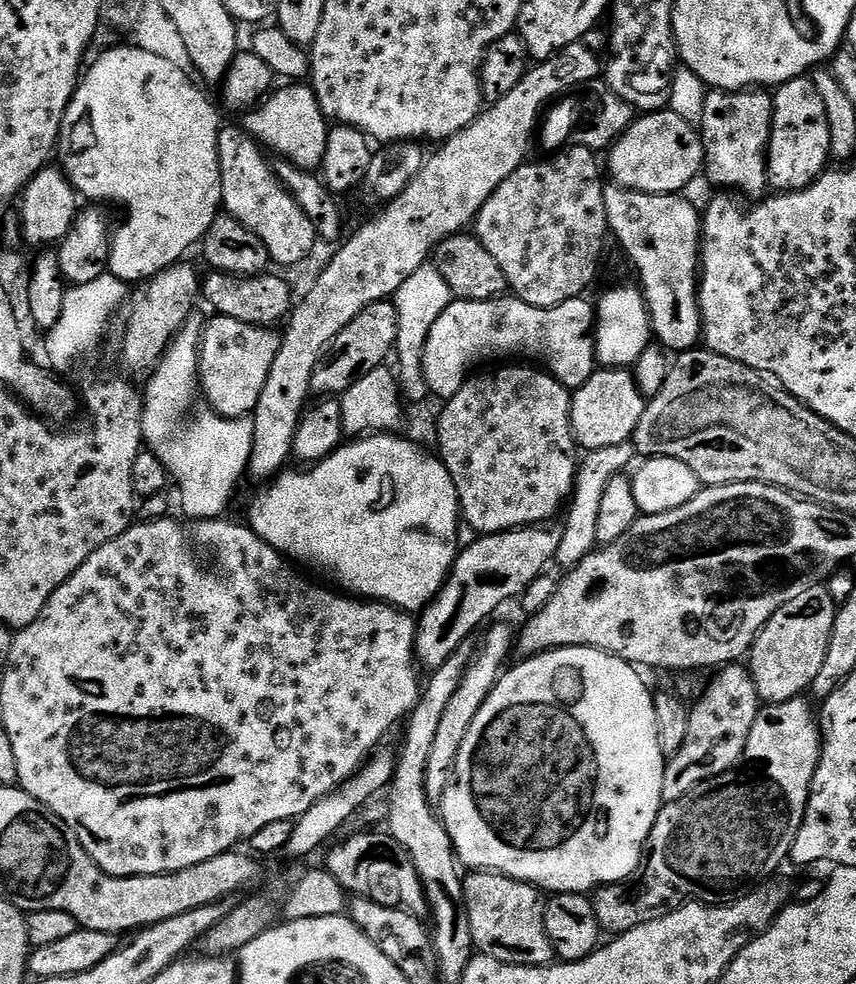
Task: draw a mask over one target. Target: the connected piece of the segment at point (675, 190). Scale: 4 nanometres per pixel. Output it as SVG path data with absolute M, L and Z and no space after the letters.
M665 110L663 112L649 112L647 114L640 114L632 121L632 125L628 127L627 131L623 133L616 140L615 144L611 148L607 149L606 157L608 156L608 164L606 160L606 172L612 175L611 183L617 188L625 188L631 192L641 192L642 194L658 194L659 196L671 196L673 194L680 194L685 191L684 187L691 182L697 175L698 177L704 171L704 144L700 141L700 134L697 127L684 118L678 118L678 114L674 114L671 110Z

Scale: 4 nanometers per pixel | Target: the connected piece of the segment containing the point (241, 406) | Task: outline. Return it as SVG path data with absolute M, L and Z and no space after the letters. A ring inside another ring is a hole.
M213 315L211 319L209 324L203 325L200 337L199 391L203 399L204 396L208 399L207 407L216 415L229 418L248 416L258 406L262 386L266 386L270 366L274 366L281 333L225 316Z

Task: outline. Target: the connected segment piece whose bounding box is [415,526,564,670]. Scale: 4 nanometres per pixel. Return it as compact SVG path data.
M533 526L518 528L511 532L493 532L481 535L468 549L461 551L452 563L452 570L448 574L447 582L442 590L419 613L416 620L416 662L421 669L431 670L442 666L458 650L462 641L473 635L472 631L483 622L487 616L492 616L508 599L519 598L524 595L526 586L530 582L541 579L545 575L544 567L556 559L556 551L562 542L563 527L548 528L552 526Z

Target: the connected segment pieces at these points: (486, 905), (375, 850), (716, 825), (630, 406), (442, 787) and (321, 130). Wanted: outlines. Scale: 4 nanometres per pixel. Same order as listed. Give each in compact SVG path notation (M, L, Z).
M473 871L463 877L464 912L470 922L475 951L507 964L551 964L552 943L544 929L541 889L522 880L511 880L498 872Z
M383 831L380 832L360 832L341 844L333 843L327 849L326 871L344 887L345 893L353 897L378 902L378 906L387 908L398 906L411 916L427 917L429 910L424 898L424 887L408 853L401 850L397 840L393 840Z
M795 696L793 700L777 704L764 704L758 718L754 718L744 757L738 767L694 786L694 790L682 798L661 807L654 830L650 830L644 843L644 854L636 871L619 884L606 884L595 889L591 897L597 917L602 918L605 933L629 932L634 930L634 926L654 922L689 901L733 904L779 873L776 871L783 860L789 859L792 843L804 821L808 793L820 761L822 733L817 713L814 708L812 712L811 706L804 696Z
M623 368L597 370L583 386L572 392L572 437L585 453L627 444L642 418L645 403L631 371Z
M504 624L494 625L485 634L484 641L482 639L479 641L476 655L472 657L470 666L454 693L454 698L450 698L446 710L442 713L442 723L438 726L438 735L435 736L434 746L430 749L430 762L426 762L424 790L430 801L438 802L444 797L449 775L454 770L454 762L458 758L458 750L462 750L462 742L466 742L466 730L470 722L474 722L478 710L482 710L482 702L486 702L486 698L500 681L509 663L507 660L511 652L514 652L514 632Z
M288 84L284 89L277 89L272 95L269 95L264 103L251 109L244 117L242 126L248 135L252 136L256 142L262 146L267 146L278 153L281 159L290 161L304 171L315 171L319 169L324 162L326 146L328 145L328 133L330 124L327 116L324 115L321 107L318 106L317 96L312 88L306 84Z

